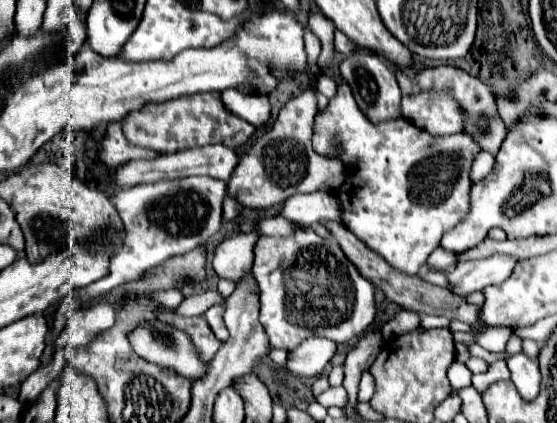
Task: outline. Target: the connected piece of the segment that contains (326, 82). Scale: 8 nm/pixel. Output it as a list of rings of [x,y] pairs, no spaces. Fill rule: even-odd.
[[[321,75],[321,77],[319,77],[319,81],[317,81],[317,91],[319,91],[319,93],[323,93],[325,97],[333,97],[333,95],[335,95],[335,91],[337,91],[337,83],[335,83],[331,77]]]

